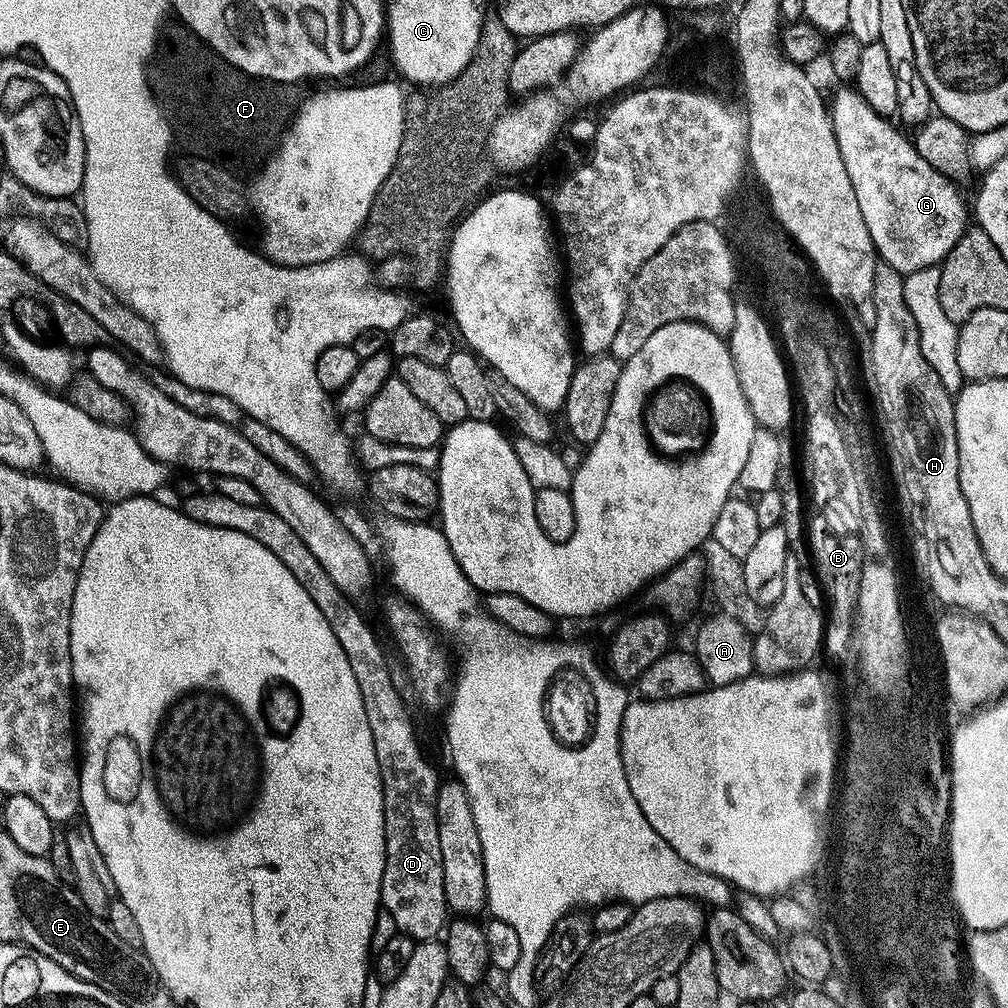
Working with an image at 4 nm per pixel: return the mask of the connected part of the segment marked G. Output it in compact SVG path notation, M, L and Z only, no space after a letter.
M844 86L840 93L836 96L836 101L831 101L830 104L830 115L832 118L832 129L836 135L836 141L840 147L840 157L844 163L844 169L846 174L850 178L852 183L852 189L856 195L856 201L858 202L858 210L862 214L862 218L866 222L866 230L870 234L872 239L872 245L876 247L876 255L879 259L895 269L901 275L905 276L910 273L917 272L920 269L926 269L930 267L937 267L941 265L945 259L954 249L956 244L960 240L961 236L964 235L966 229L970 224L970 208L964 205L964 200L960 197L960 192L955 188L957 186L951 179L944 176L942 173L932 168L929 162L923 160L922 156L916 149L915 143L911 139L907 140L898 129L895 128L891 119L880 116L871 108L870 105L860 96L859 92L853 90L851 87Z

